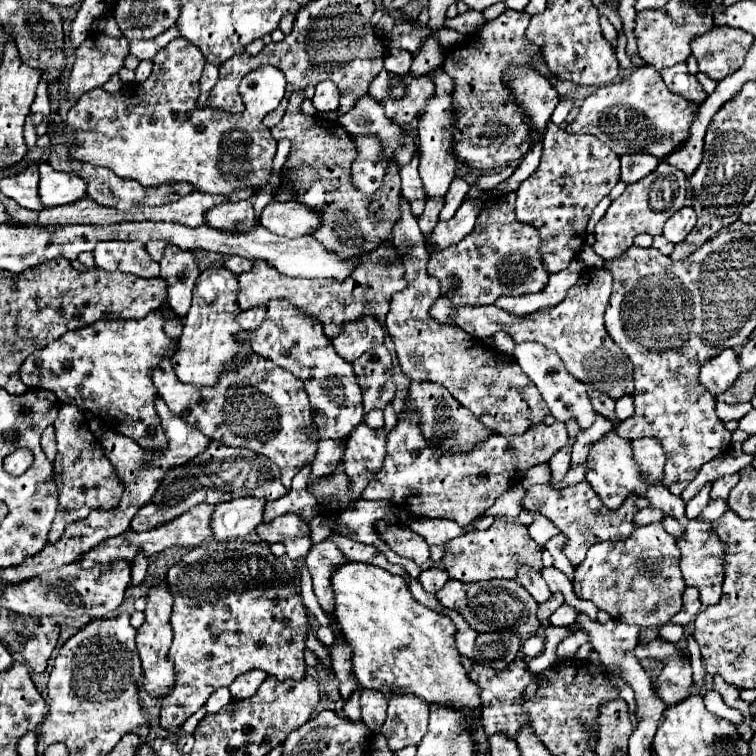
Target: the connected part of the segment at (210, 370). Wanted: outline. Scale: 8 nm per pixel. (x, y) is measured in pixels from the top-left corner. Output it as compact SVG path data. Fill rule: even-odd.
M210 266L206 268L196 282L196 298L192 298L192 306L188 314L184 316L184 330L178 340L178 350L172 354L172 366L176 370L176 376L186 382L194 384L196 388L214 386L220 372L228 362L236 356L242 360L252 354L252 348L248 342L244 342L240 336L240 326L234 322L236 314L240 312L240 306L236 302L238 298L238 276L232 274L224 266Z

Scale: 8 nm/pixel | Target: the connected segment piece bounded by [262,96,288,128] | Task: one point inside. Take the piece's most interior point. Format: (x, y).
(273, 118)

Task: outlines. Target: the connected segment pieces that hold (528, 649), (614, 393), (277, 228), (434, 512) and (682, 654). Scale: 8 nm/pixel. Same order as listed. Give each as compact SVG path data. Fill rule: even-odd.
M534 634L534 636L528 636L522 644L522 652L528 656L528 658L534 658L542 652L544 648L544 638L540 634Z
M588 268L582 272L578 282L568 290L568 296L550 308L542 308L528 316L512 316L496 306L462 306L456 312L454 324L472 334L474 338L490 338L494 332L504 330L520 342L538 342L556 350L568 372L594 390L608 394L610 398L620 398L634 392L632 362L618 348L618 344L608 336L604 328L604 310L612 292L612 274L606 268Z
M270 202L260 214L260 224L278 236L298 238L304 234L312 234L320 220L314 210L300 202Z
M400 410L398 424L386 438L388 454L384 466L374 474L362 498L386 500L416 516L452 518L460 526L466 526L476 520L478 514L484 514L502 492L520 484L528 468L548 462L548 458L566 444L568 432L564 422L554 422L550 426L530 426L524 434L512 434L510 440L500 434L490 434L470 450L462 452L460 448L444 448L428 442L420 430L416 410Z
M658 638L644 646L638 644L634 654L636 658L656 658L664 662L664 670L654 682L654 690L664 700L664 704L676 704L690 694L688 688L692 684L692 668L690 656L684 648L680 648L674 642Z

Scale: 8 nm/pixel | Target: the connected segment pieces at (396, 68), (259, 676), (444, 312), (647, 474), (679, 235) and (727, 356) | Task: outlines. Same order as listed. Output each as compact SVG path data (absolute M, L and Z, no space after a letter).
M388 50L384 58L384 68L393 74L407 74L412 65L412 54L408 50Z
M250 670L248 674L242 674L240 678L236 678L236 682L232 682L230 686L230 692L232 692L232 698L250 698L252 694L256 694L258 686L264 682L268 674L264 674L262 670Z
M438 298L438 302L432 306L430 314L440 322L440 324L446 324L448 322L448 314L450 314L450 308L452 308L452 302L448 298Z
M656 438L632 440L632 450L636 464L644 470L644 482L660 482L664 476L666 454Z
M684 206L684 208L680 208L676 212L674 218L668 218L668 222L664 224L664 232L662 234L670 242L678 244L678 242L682 242L686 238L686 234L694 228L694 224L696 224L696 212L694 212L694 208L692 206Z
M722 350L716 358L710 358L700 368L700 382L706 386L710 394L720 394L738 378L738 354L734 350Z

